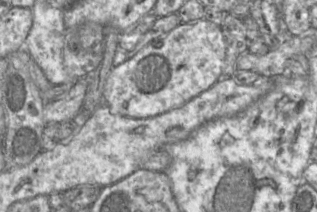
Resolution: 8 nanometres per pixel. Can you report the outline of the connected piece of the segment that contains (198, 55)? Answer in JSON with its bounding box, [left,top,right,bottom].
[103,18,226,118]

